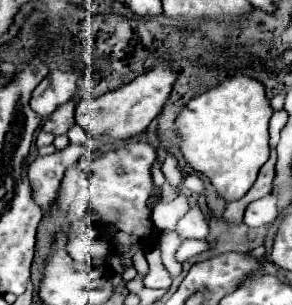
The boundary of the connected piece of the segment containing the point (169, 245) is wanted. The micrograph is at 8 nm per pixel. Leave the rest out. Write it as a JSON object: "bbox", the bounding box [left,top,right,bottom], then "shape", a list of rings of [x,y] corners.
{"bbox":[160,232,182,276],"shape":[[[170,232],[170,234],[162,236],[162,244],[160,244],[160,248],[162,248],[162,262],[172,272],[172,276],[178,276],[182,272],[182,266],[180,266],[180,262],[174,256],[176,250],[178,250],[178,244],[180,244],[180,238],[178,238],[176,232]]]}

